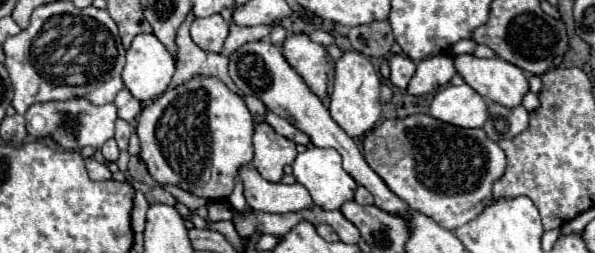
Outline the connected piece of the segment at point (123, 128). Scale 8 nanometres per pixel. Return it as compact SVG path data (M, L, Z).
M118 118L118 120L116 120L116 134L114 134L114 140L118 142L118 148L120 148L120 150L126 150L126 148L128 148L130 132L132 132L130 124L124 122L122 118Z

